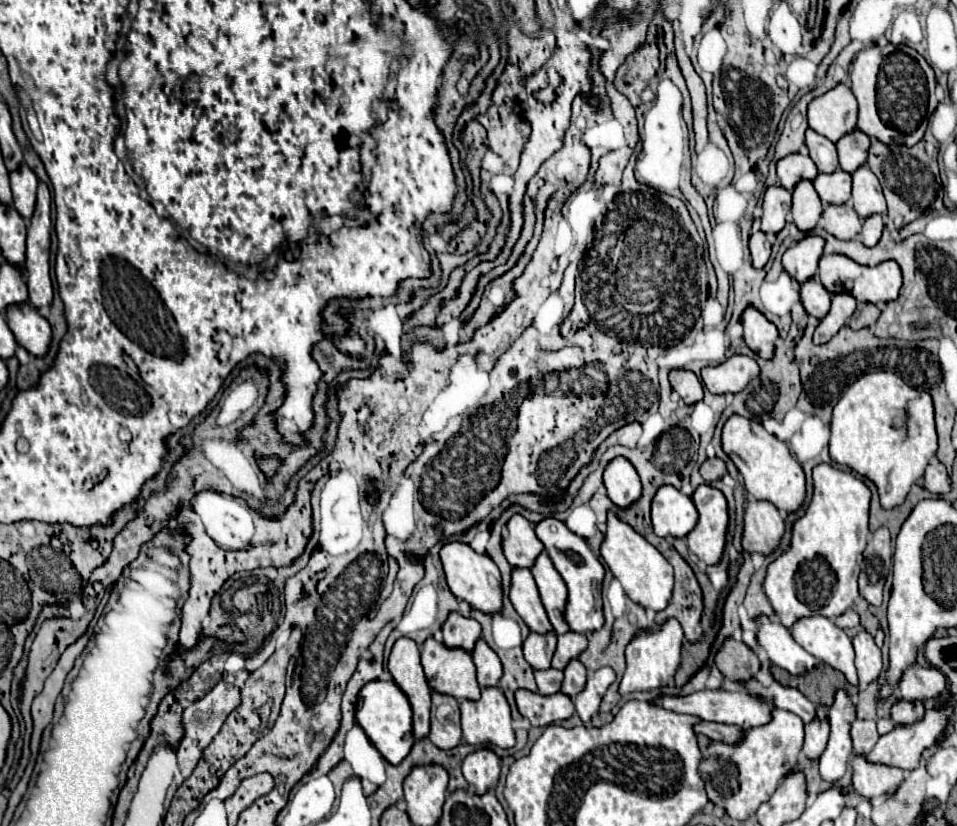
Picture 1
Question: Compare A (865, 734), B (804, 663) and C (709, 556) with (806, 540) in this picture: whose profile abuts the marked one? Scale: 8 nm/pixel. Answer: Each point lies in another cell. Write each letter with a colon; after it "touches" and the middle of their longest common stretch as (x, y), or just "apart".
A: apart
B: touches (780, 619)
C: apart

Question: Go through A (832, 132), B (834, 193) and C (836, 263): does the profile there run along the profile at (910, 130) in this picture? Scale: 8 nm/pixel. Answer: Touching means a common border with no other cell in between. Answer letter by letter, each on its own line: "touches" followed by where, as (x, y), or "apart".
A: touches (856, 106)
B: apart
C: apart

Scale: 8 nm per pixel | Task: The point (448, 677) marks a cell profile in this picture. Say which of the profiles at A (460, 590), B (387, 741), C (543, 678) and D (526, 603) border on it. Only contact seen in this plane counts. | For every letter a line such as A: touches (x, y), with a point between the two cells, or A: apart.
A: apart
B: apart
C: apart
D: apart

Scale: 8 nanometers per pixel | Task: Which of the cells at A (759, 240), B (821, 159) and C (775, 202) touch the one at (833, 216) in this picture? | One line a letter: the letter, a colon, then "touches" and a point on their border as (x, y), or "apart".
A: apart
B: apart
C: apart

